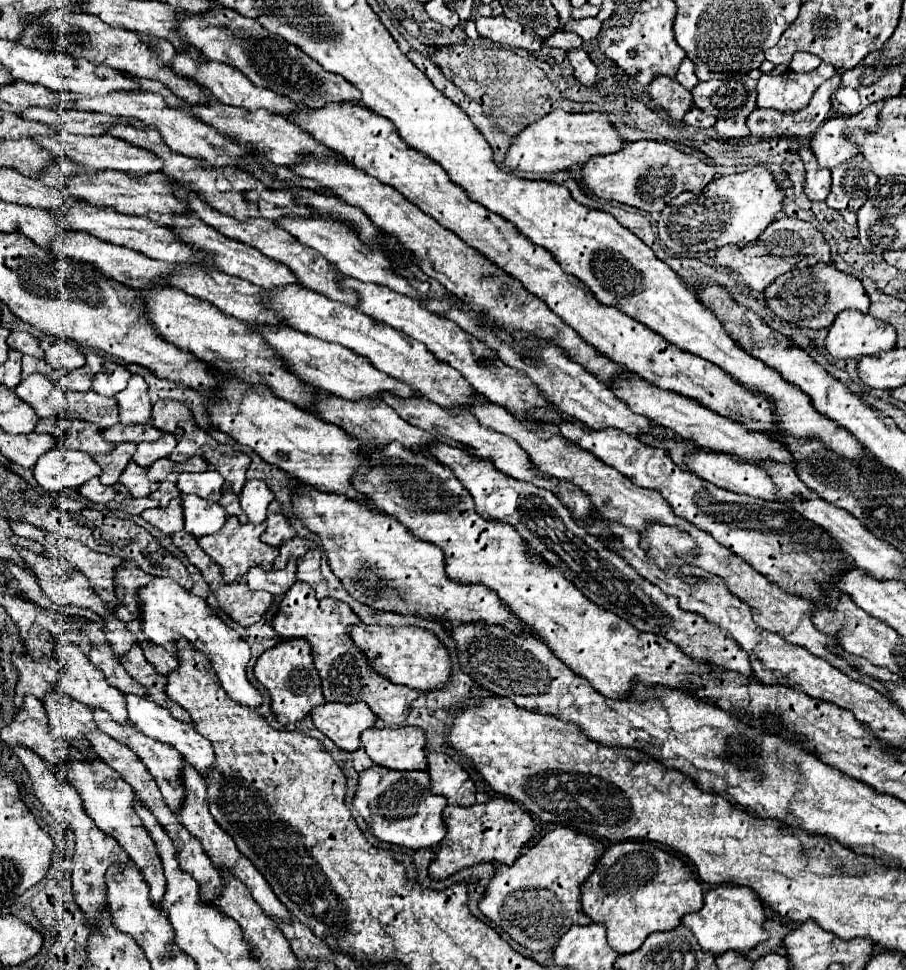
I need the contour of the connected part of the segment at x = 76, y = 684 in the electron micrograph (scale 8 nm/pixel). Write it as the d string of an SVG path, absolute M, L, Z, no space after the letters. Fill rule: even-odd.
M58 642L58 662L62 664L62 676L60 676L60 682L58 682L58 688L62 692L66 692L70 698L74 698L76 702L86 704L90 708L100 708L100 710L106 710L112 720L120 722L120 724L130 724L128 720L128 712L126 712L126 698L124 694L110 686L104 678L104 674L80 652L80 648L76 644L62 644Z

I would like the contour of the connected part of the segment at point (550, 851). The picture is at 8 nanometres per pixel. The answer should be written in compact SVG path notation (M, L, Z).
M556 828L536 846L526 848L512 866L498 866L480 900L480 912L512 940L532 952L554 950L566 928L592 922L592 918L582 910L580 886L594 872L604 850L604 844L592 836L570 828Z

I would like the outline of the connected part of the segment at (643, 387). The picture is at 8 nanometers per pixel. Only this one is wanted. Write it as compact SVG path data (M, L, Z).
M632 374L630 378L622 378L620 384L616 388L612 388L612 390L616 392L616 396L622 402L626 402L632 408L632 412L648 416L652 422L656 422L656 424L660 424L664 428L674 430L682 438L694 440L702 448L712 448L712 450L718 450L718 452L730 452L730 454L742 456L742 458L776 460L776 462L784 462L784 464L792 464L794 466L792 454L786 450L786 446L780 444L778 440L770 438L768 434L748 432L744 428L744 424L732 422L732 420L728 420L728 418L724 418L724 416L720 416L720 414L716 414L716 412L712 412L708 408L702 408L700 404L696 404L690 398L684 398L684 396L674 394L674 392L660 390L660 388L656 388L654 384L646 382L640 376Z

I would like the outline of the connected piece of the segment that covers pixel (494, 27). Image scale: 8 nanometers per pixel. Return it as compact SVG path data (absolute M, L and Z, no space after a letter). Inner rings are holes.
M478 16L476 18L476 28L478 34L498 42L502 46L510 46L510 48L524 48L528 52L536 52L542 46L542 38L534 36L534 34L526 34L522 24L506 18L506 16L494 16L494 18L484 18Z

